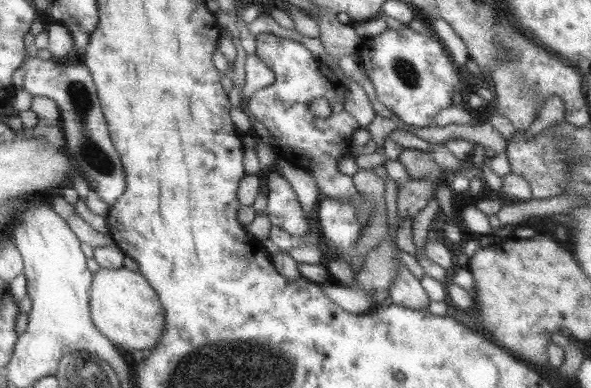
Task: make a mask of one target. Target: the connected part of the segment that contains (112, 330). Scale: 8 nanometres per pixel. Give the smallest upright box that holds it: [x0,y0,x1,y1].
[89,266,164,352]

